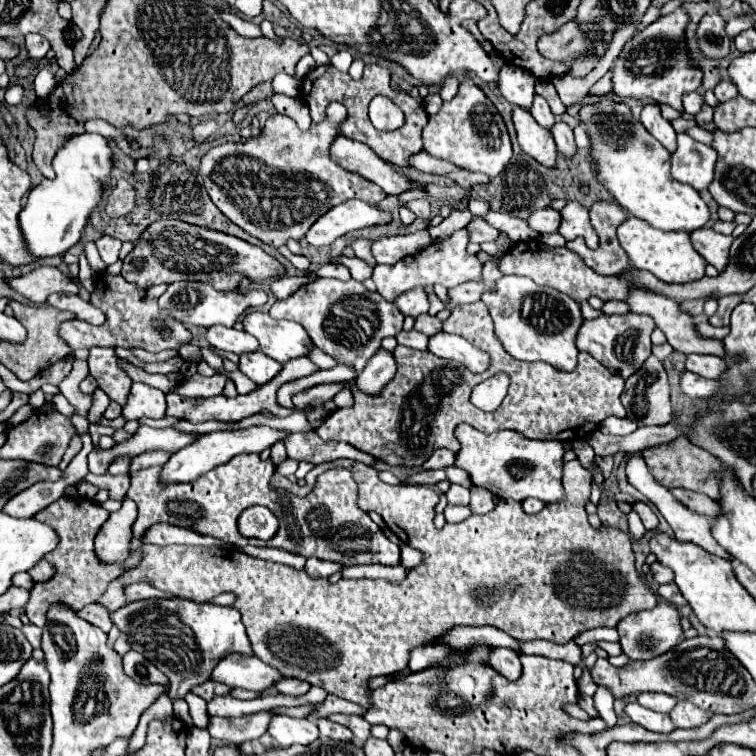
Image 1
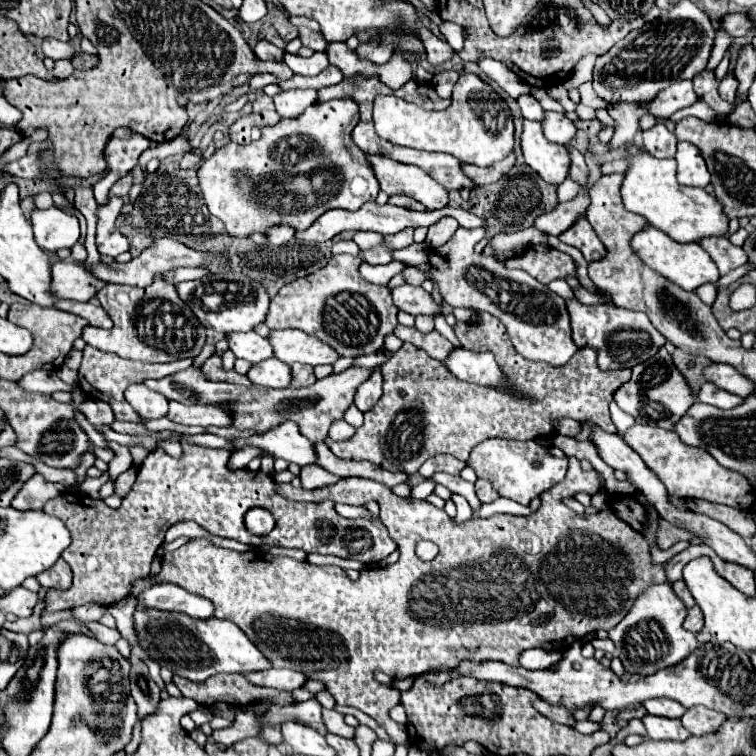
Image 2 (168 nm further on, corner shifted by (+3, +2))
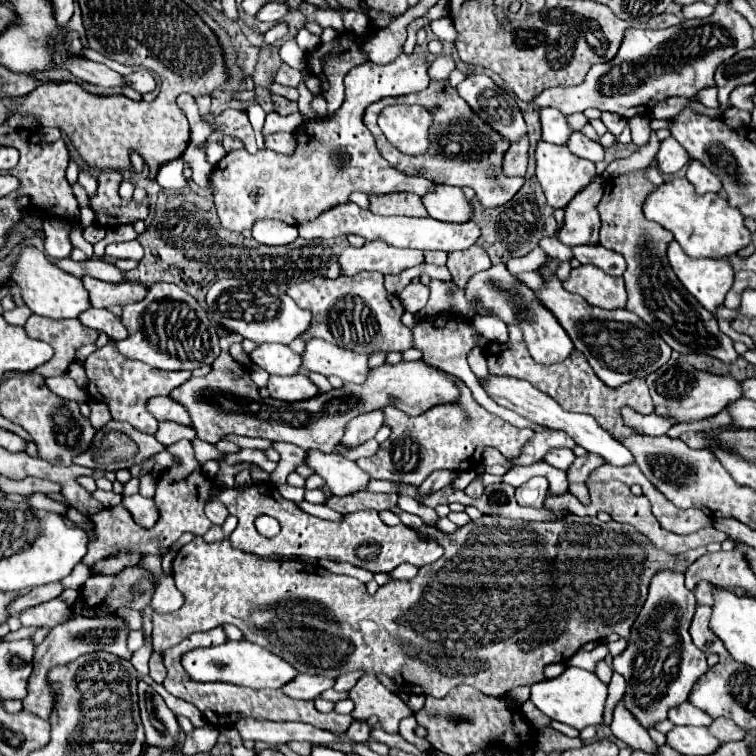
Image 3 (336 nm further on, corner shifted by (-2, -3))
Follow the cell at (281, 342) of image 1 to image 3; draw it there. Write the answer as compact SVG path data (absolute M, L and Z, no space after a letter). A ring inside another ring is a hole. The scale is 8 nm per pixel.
M312 338L306 342L306 352L302 354L302 370L320 372L324 376L338 376L344 382L364 384L368 372L372 370L368 366L368 358L370 356L366 354L350 352L346 348Z

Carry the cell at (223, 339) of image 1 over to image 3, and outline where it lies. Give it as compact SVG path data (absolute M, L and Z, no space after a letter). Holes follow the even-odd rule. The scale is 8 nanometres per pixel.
M260 344L250 354L250 358L268 374L292 376L302 370L302 356L294 354L288 346L282 346L282 344Z

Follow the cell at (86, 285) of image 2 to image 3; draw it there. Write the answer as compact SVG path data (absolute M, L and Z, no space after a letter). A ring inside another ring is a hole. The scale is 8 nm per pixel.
M82 278L86 290L90 292L90 302L94 308L110 308L110 306L126 306L146 298L146 286L140 282L122 280L118 284L96 280L96 278Z

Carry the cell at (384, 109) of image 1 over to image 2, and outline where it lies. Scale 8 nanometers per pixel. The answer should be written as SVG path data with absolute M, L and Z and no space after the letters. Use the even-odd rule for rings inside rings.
M463 73L453 89L451 105L445 111L425 111L395 95L377 95L373 101L375 133L395 145L441 151L457 157L461 163L491 167L505 159L513 149L513 119L507 103L475 73Z

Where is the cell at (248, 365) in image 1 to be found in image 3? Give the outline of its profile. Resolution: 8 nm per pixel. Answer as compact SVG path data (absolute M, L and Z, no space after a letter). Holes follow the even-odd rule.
M294 374L294 376L270 376L268 390L272 398L278 398L282 402L298 402L298 400L310 400L318 396L318 386L308 380L306 374Z

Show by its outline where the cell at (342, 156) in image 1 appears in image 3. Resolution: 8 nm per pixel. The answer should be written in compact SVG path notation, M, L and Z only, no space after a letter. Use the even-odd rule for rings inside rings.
M438 184L434 192L426 194L424 206L428 214L442 222L468 222L472 220L472 200L468 200L460 188Z

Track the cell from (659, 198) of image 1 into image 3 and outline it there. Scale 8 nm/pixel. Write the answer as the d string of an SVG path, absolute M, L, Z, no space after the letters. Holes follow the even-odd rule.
M676 178L658 186L644 202L644 214L648 220L670 230L690 258L730 258L752 242L744 216L736 208L730 208L722 194L698 196L686 178Z

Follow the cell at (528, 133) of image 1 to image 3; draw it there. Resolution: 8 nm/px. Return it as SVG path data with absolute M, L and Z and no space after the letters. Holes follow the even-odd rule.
M538 142L536 148L536 178L544 190L544 196L552 208L566 208L568 202L582 190L590 180L594 180L596 166L590 160L574 156L566 146L556 146L548 142Z

